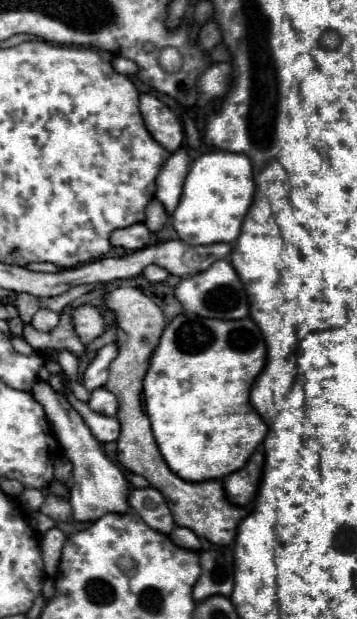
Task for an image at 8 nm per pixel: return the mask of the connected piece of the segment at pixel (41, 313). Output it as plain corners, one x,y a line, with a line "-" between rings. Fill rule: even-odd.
38,309
38,311
34,313
30,325
32,325
34,329
38,329
38,331
52,331
52,329
58,325
58,321
60,321
60,315
58,315
58,313
48,311
48,309

